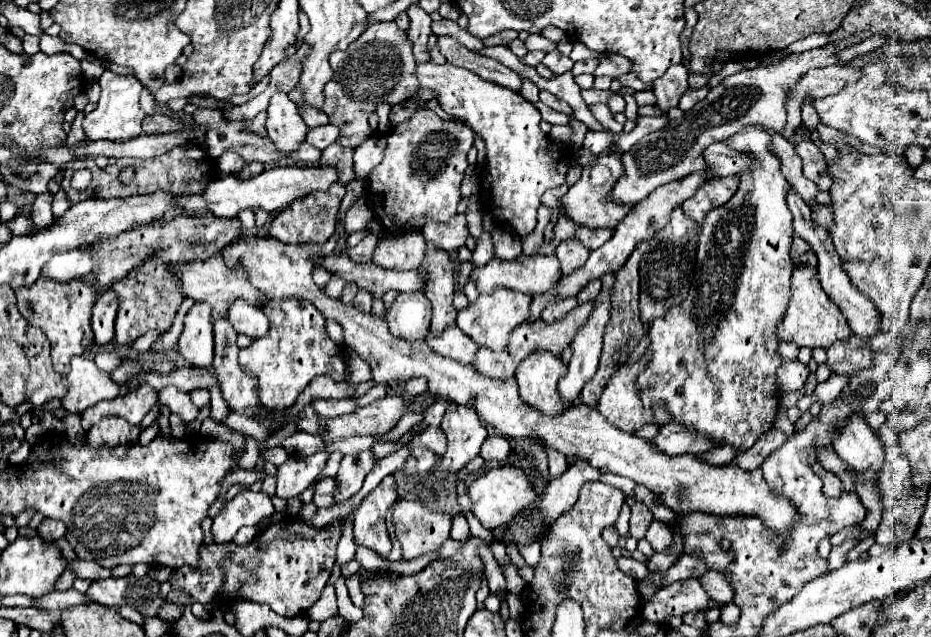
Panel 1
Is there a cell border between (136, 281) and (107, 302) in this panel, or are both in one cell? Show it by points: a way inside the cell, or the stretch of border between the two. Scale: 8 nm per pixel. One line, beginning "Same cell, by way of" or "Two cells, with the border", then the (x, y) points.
Two cells, with the border (111, 287), (119, 299), (119, 309), (115, 320), (115, 335), (113, 341)

